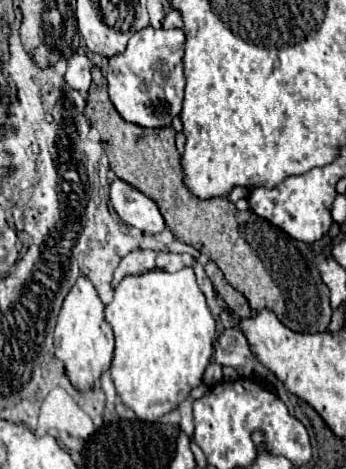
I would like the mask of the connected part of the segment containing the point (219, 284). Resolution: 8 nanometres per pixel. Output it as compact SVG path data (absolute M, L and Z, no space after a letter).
M210 260L204 268L206 268L206 274L208 274L208 278L212 280L212 284L214 284L218 296L228 304L228 308L230 308L238 318L250 318L250 316L252 316L252 310L250 310L248 300L224 280L220 268L218 268L212 260Z

